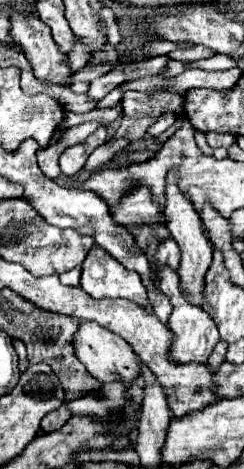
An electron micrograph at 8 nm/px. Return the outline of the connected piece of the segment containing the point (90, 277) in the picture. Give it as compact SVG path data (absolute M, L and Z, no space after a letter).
M92 246L88 252L82 264L80 286L92 298L124 298L150 310L140 276L128 272L106 250L100 250L100 246Z

